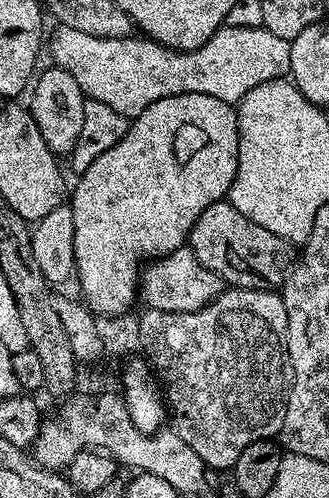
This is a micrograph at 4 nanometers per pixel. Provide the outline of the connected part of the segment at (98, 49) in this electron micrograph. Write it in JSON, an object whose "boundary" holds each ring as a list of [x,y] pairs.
{"boundary":[[[58,23],[53,33],[48,33],[47,36],[47,56],[49,56],[54,65],[63,70],[67,70],[67,74],[71,74],[71,78],[75,78],[75,82],[80,86],[82,93],[88,99],[95,102],[103,102],[106,106],[111,106],[112,110],[116,110],[118,114],[132,118],[143,114],[143,110],[147,110],[147,106],[151,106],[151,102],[159,102],[159,98],[167,98],[175,94],[211,94],[211,98],[219,98],[223,102],[232,104],[234,106],[241,103],[248,92],[255,90],[255,86],[259,86],[263,82],[271,82],[272,80],[280,80],[289,72],[289,63],[291,62],[291,50],[289,49],[290,41],[279,38],[276,34],[271,34],[271,30],[267,30],[263,26],[260,28],[239,29],[228,28],[222,26],[218,32],[213,35],[209,41],[203,46],[199,46],[193,52],[179,52],[176,48],[164,48],[162,44],[157,44],[155,41],[148,38],[97,38],[94,35],[83,34],[82,31],[73,30],[69,26]]]}

